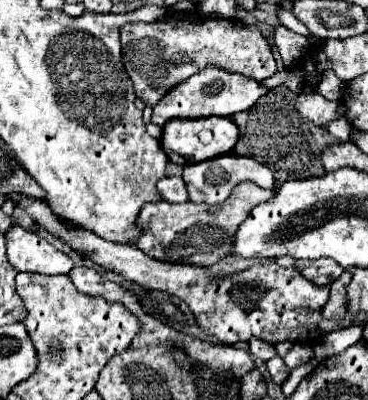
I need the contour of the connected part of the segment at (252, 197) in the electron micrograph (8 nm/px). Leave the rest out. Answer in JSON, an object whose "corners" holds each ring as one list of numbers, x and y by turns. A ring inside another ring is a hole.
{"corners":[[241,183,221,205,207,205,207,203,197,205,191,201,181,205,171,205,167,201,147,203,137,219,139,227,143,229,143,235,133,245,159,261,193,263,209,267,231,253,235,233,239,225,245,221,245,217,251,213,251,209,273,197,275,189,263,189,255,183]]}

